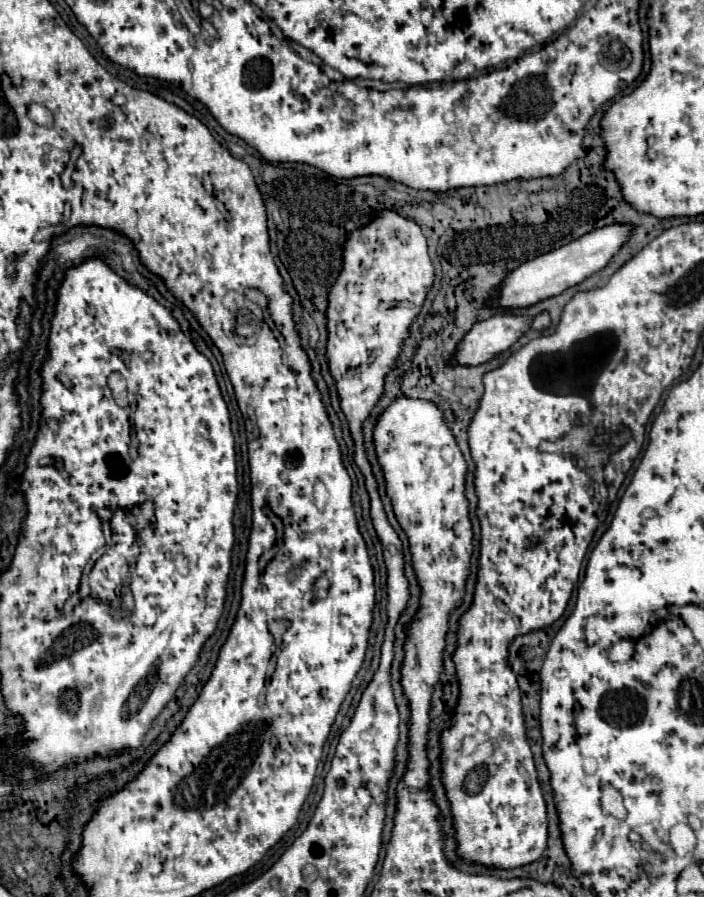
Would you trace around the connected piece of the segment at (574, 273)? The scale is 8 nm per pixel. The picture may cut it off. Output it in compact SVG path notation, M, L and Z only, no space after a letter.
M608 224L608 226L596 228L588 234L584 234L578 240L572 240L544 256L538 256L538 258L522 264L520 268L516 268L512 274L506 276L494 304L508 306L508 308L526 308L544 298L556 296L556 294L564 292L566 288L580 284L594 272L602 270L612 260L612 256L618 254L618 250L628 242L630 232L632 232L632 224Z

